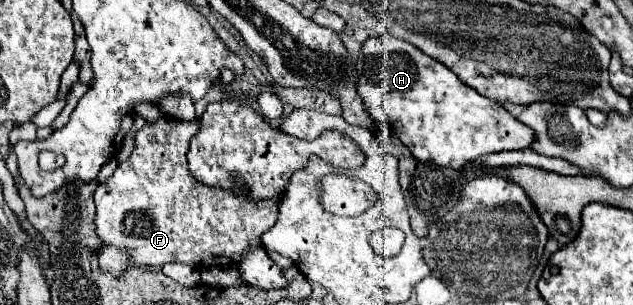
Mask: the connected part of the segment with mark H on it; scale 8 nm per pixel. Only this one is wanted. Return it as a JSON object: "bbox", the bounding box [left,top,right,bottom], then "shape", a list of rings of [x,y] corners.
{"bbox":[357,35,535,169],"shape":[[[383,35],[383,37],[369,37],[363,43],[361,55],[357,59],[359,71],[359,95],[377,125],[389,127],[405,147],[419,159],[419,161],[433,161],[443,167],[461,169],[467,163],[479,159],[481,155],[497,153],[497,151],[511,151],[511,149],[529,149],[531,141],[535,141],[535,131],[505,111],[499,103],[489,101],[487,97],[475,93],[475,89],[457,81],[457,75],[449,71],[439,61],[431,59],[415,45],[409,45],[403,39]]]}

